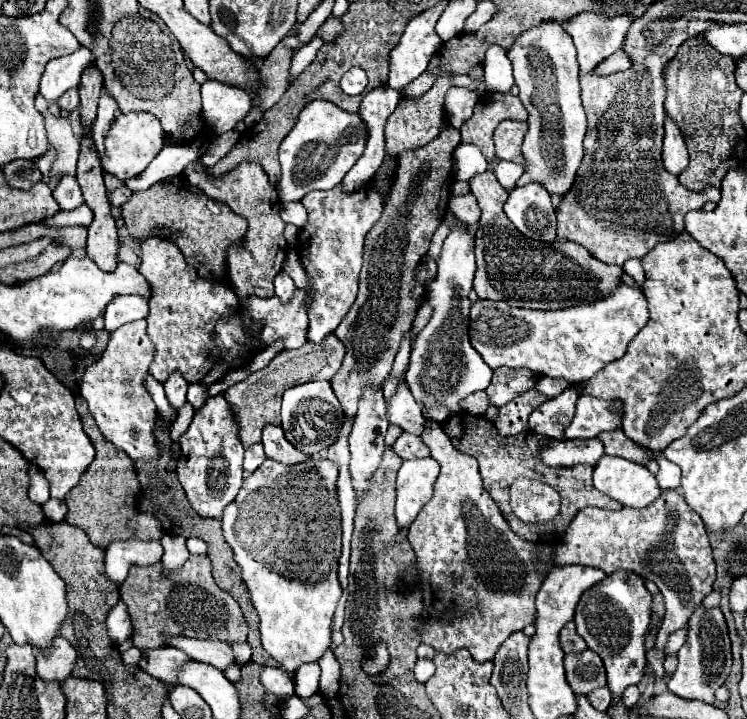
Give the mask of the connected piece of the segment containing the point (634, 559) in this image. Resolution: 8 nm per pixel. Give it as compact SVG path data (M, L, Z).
M664 490L646 508L622 508L618 512L602 508L580 510L568 526L562 544L556 546L554 564L596 566L606 574L630 570L652 580L666 600L666 616L656 636L656 646L662 652L668 634L686 626L690 614L712 592L716 580L716 564L706 528L700 516L686 504L684 496L674 490Z

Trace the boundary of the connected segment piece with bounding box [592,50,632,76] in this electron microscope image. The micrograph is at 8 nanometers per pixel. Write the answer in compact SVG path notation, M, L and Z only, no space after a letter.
M618 50L618 52L614 52L614 56L608 56L606 60L602 60L602 64L598 64L598 68L592 74L596 74L596 76L610 76L614 72L622 72L622 70L630 68L630 64L632 62L626 56L626 52Z

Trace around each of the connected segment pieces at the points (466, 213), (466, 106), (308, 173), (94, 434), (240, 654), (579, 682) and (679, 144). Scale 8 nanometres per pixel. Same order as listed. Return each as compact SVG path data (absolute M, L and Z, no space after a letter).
M474 194L452 198L450 200L450 210L458 216L458 220L462 220L468 226L476 224L480 220L480 206L478 206Z
M448 88L444 98L444 110L454 128L460 128L472 116L474 106L482 94L484 92L474 92L472 88Z
M314 100L310 102L280 144L282 180L278 194L282 202L302 200L312 190L330 190L342 182L346 172L356 164L366 144L366 126L358 114L344 112L332 102Z
M76 394L76 410L82 418L82 426L84 426L84 432L88 434L90 442L94 444L96 448L96 458L94 462L86 468L86 472L82 474L78 486L74 486L64 502L68 504L68 514L66 514L66 522L72 524L72 526L78 526L82 528L90 542L98 548L106 548L110 542L116 542L116 540L126 540L130 538L132 534L128 532L126 528L126 520L134 514L134 508L136 508L136 496L138 496L138 490L140 490L140 484L138 484L138 478L136 478L136 468L134 468L134 462L130 460L130 456L126 456L126 452L120 452L114 444L110 444L102 432L98 430L98 426L94 424L94 418L90 416L88 412L88 406L86 406L86 400L82 400L80 394Z
M244 642L244 644L230 644L232 650L234 650L234 658L236 662L242 666L246 662L250 662L250 656L252 656L252 650L250 650L250 644Z
M590 648L582 654L566 654L564 668L574 694L588 694L600 686L606 686L606 670L602 658Z
M666 118L666 124L664 124L664 148L662 148L662 162L664 162L664 168L674 174L674 176L680 176L680 172L686 168L688 164L688 148L682 140L682 134L678 130L678 126Z

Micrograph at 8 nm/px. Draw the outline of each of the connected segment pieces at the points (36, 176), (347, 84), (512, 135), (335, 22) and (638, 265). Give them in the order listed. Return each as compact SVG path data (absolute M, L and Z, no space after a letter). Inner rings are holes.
M14 160L6 164L2 172L4 172L6 182L18 190L30 190L36 182L42 180L42 174L32 160Z
M350 68L344 76L342 76L342 90L346 94L362 94L366 88L368 80L366 80L366 72L362 72L362 68Z
M502 120L494 130L496 156L502 160L510 160L516 164L524 164L522 156L522 140L526 134L526 122L518 120Z
M328 18L320 28L318 28L318 36L322 36L322 40L324 42L330 42L330 40L334 40L336 36L338 36L338 32L342 30L342 26L340 26L340 20L338 18Z
M628 260L628 262L624 264L624 272L626 272L628 276L632 276L640 286L642 286L644 280L646 280L644 268L642 268L642 262L640 262L640 260Z

